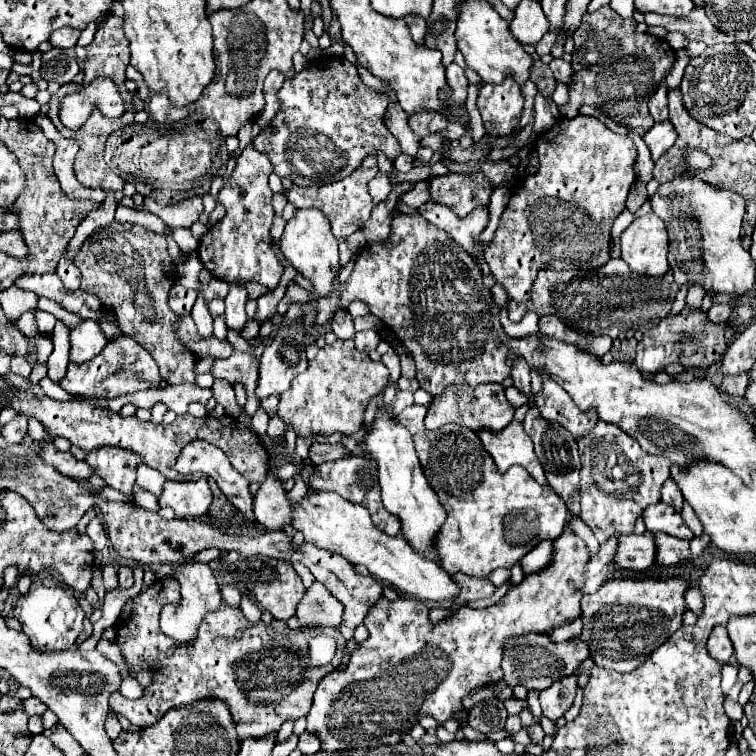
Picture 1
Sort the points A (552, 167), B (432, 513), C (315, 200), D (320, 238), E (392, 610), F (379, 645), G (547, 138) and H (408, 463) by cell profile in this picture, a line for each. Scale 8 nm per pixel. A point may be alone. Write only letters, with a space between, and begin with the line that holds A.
A G
B H
C
D
E F

